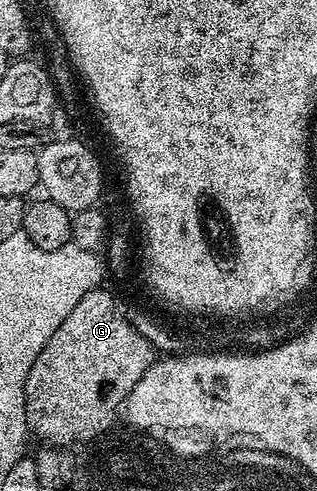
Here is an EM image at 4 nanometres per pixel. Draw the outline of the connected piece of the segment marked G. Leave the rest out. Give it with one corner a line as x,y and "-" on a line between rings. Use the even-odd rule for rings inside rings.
105,287
87,291
87,295
75,303
71,315
59,323
55,335
47,339
35,363
31,363
25,384
25,422
29,424
30,434
39,432
49,440
67,442
93,436
98,431
106,432
118,420
135,383
143,379
154,360
151,343
139,335
136,324
119,307
116,296

